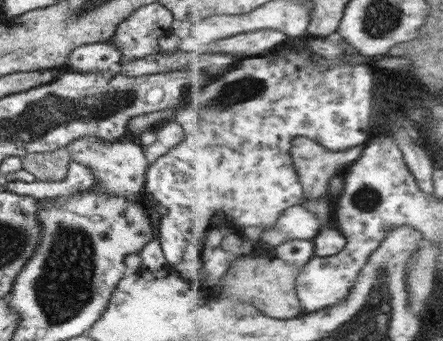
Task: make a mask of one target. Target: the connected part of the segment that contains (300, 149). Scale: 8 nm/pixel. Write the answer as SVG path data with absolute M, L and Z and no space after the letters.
M308 137L296 138L292 155L306 189L306 197L330 196L331 179L362 158L366 147L364 144L344 152L332 152Z

